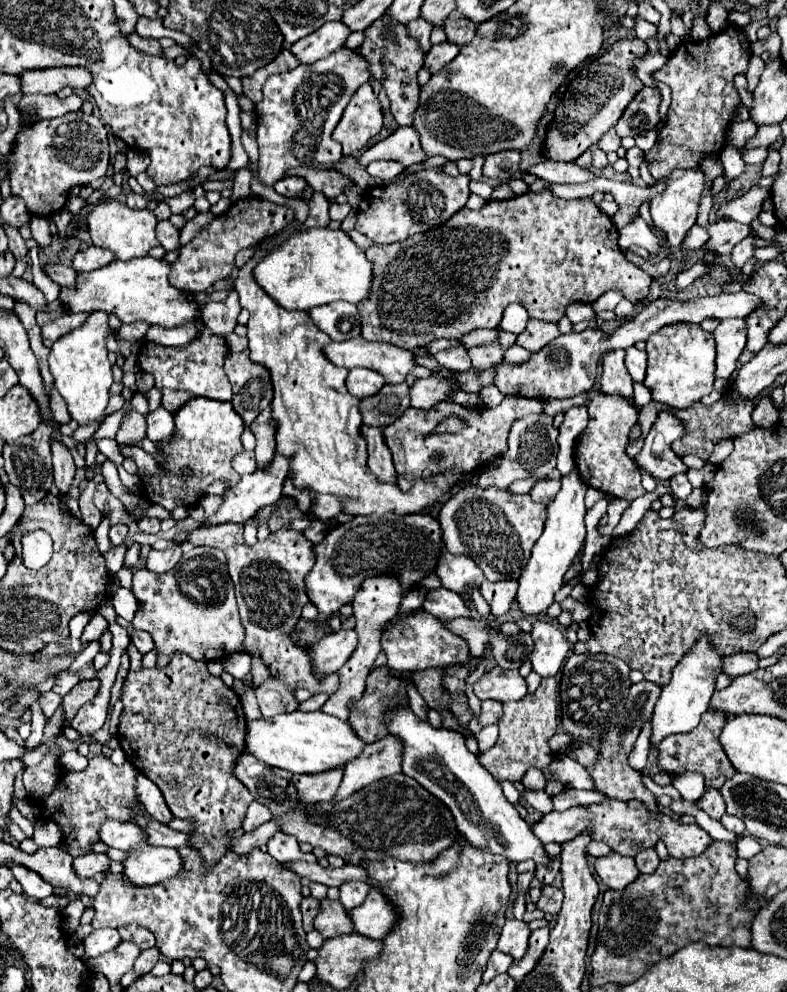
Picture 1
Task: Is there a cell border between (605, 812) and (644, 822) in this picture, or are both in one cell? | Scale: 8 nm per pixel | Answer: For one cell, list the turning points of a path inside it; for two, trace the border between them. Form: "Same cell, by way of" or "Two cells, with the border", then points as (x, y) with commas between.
Same cell, by way of (625, 821)

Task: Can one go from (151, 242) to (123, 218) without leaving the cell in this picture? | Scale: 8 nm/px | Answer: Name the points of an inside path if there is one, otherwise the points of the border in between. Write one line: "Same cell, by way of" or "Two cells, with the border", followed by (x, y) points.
Same cell, by way of (137, 227)

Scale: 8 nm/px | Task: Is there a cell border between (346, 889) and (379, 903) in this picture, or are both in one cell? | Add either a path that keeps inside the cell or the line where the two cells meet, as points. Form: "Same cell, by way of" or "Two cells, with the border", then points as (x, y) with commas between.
Two cells, with the border (348, 911), (353, 911), (355, 908), (361, 907), (361, 904), (365, 903), (370, 888)

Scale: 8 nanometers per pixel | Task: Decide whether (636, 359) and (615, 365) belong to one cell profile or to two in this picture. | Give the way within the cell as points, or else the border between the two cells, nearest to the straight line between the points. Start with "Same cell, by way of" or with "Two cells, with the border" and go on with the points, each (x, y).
Two cells, with the border (625, 349), (625, 364), (634, 382)

